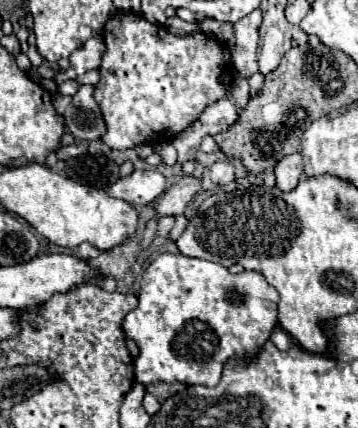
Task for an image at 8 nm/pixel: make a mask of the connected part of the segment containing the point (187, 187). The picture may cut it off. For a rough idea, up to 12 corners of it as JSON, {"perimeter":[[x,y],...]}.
{"perimeter":[[180,178],[156,204],[158,216],[178,216],[200,190],[200,180]]}

